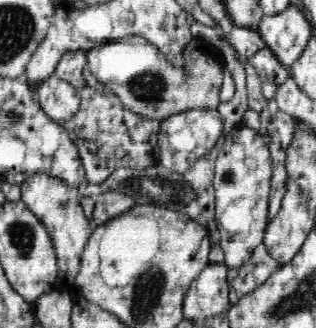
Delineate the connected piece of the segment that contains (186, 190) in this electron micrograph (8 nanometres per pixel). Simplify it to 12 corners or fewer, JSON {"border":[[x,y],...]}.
{"border":[[160,163],[118,167],[98,185],[85,180],[91,198],[120,191],[138,205],[175,211],[199,197],[183,174]]}

